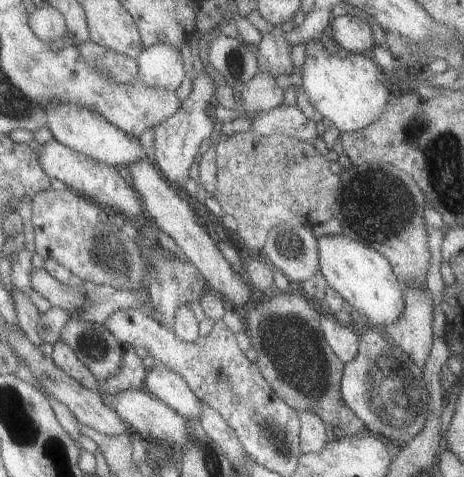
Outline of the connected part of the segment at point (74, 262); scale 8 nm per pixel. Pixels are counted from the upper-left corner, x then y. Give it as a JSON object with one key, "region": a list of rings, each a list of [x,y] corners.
{"region":[[[68,188],[62,190],[44,190],[38,192],[32,200],[32,212],[30,212],[30,222],[32,222],[32,234],[34,234],[34,254],[40,256],[44,262],[52,260],[58,266],[66,268],[72,276],[80,278],[82,282],[92,282],[102,284],[102,286],[112,286],[112,288],[126,288],[126,290],[138,290],[140,288],[140,268],[142,268],[142,260],[140,254],[142,250],[138,250],[134,246],[134,236],[128,234],[120,234],[118,228],[110,226],[108,220],[110,216],[100,210],[96,204],[76,196],[74,192],[70,192]]]}

